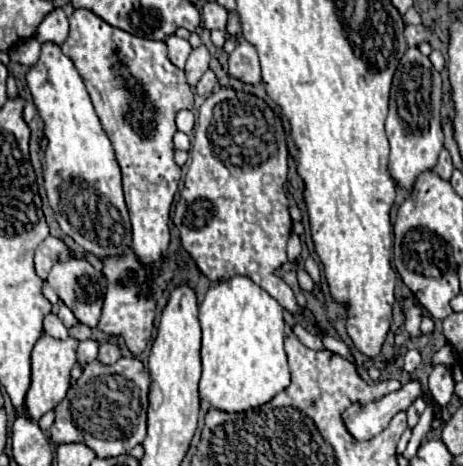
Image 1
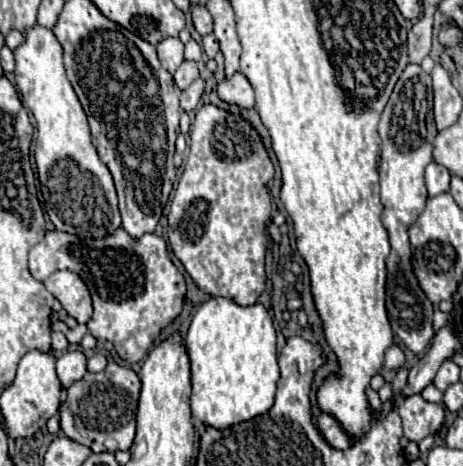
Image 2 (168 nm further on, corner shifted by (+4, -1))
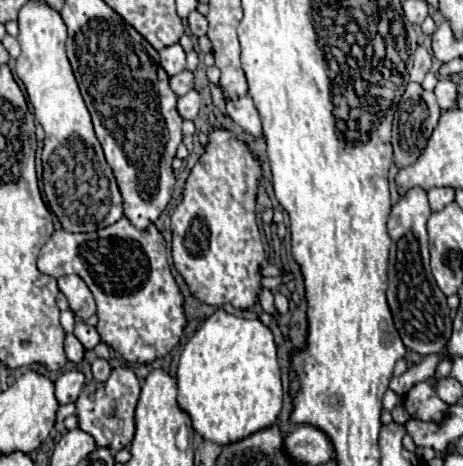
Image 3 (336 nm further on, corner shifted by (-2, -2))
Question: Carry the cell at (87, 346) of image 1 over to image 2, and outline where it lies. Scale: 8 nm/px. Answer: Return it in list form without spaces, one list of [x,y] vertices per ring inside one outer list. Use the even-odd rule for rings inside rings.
[[[72,348],[72,350],[64,352],[58,358],[56,372],[58,372],[58,378],[60,378],[64,388],[68,388],[72,382],[80,380],[88,372],[86,370],[86,356],[84,356],[84,352],[80,348]]]

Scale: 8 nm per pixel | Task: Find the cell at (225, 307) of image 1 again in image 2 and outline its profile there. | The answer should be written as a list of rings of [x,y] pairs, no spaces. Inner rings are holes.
[[[222,296],[206,300],[192,318],[186,348],[192,368],[190,404],[198,420],[214,428],[228,428],[272,408],[280,368],[276,330],[264,304],[238,306],[232,298]]]

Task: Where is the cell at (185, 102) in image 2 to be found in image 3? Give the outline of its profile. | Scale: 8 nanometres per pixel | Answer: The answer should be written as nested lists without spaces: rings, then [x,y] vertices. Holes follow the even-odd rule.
[[[192,89],[190,93],[178,97],[176,109],[178,109],[182,119],[190,119],[192,121],[198,115],[198,109],[200,109],[200,95],[198,95],[198,91]]]

